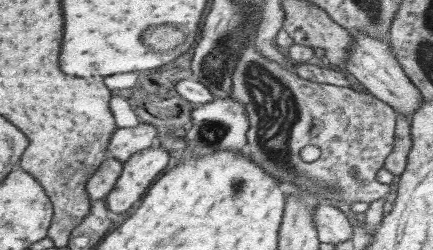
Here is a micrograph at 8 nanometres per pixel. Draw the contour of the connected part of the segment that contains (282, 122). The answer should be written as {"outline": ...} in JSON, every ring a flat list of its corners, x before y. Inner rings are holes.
{"outline":[[249,41,248,44,243,46,243,50,239,52,237,67,232,75,230,96,233,97,235,101,239,101,239,103,243,104,243,107,245,107,245,113,247,113,247,119,249,119,249,128,246,133,247,144,242,148,243,153,249,155,249,157,251,157,251,159,253,159,253,161,259,166,263,167,269,175,277,177,279,182,289,182,293,185,299,185,299,187,303,187,303,189,307,189,307,191,311,191,315,193,315,195,323,197,323,199,327,200,329,204,332,204,335,201,347,201,348,203,365,202,368,205,374,200,385,198,385,196,391,192,391,186,390,184,380,183,377,178,379,170,384,167,384,162,387,160,387,156,389,156,389,153,393,150,397,120,395,109,389,106,389,103,379,100,379,98,369,92,358,92,350,87,338,87,336,85,303,80,303,78,300,78,295,74,293,68,286,69,285,67,278,65,277,62,267,58,261,50,257,50,257,44,255,41],[309,144,318,146,321,150,320,158,313,163,303,161,301,155,299,155,301,148,309,146]]}

